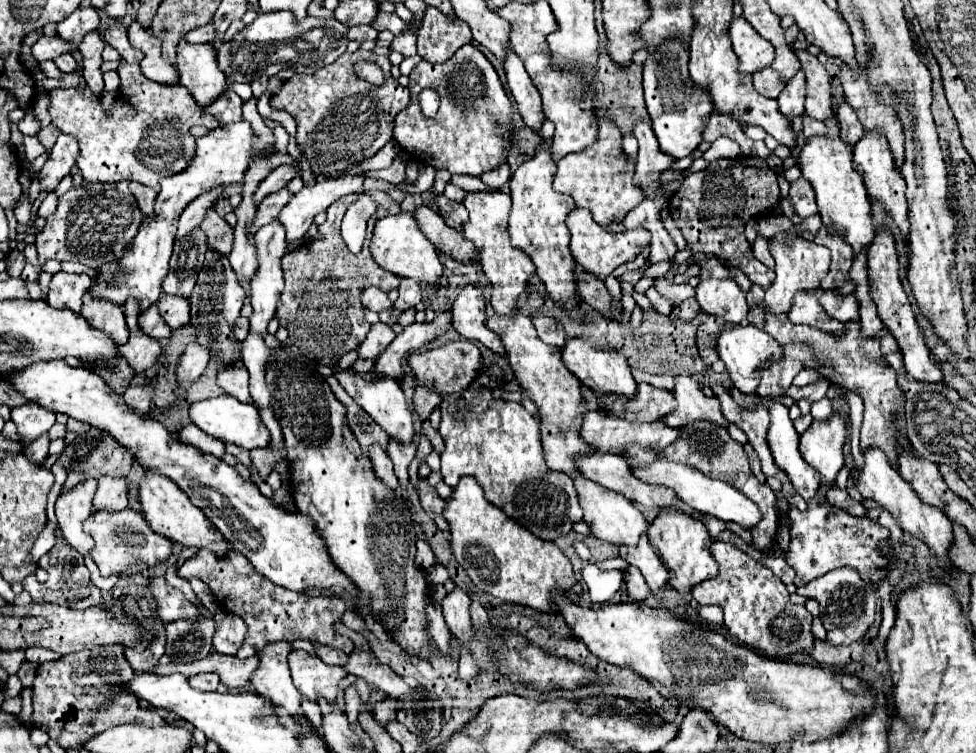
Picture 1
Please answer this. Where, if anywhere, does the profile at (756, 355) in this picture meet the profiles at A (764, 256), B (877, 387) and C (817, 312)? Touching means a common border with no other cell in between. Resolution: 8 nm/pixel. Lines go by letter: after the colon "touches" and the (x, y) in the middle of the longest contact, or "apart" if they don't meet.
A: apart
B: touches (772, 361)
C: apart

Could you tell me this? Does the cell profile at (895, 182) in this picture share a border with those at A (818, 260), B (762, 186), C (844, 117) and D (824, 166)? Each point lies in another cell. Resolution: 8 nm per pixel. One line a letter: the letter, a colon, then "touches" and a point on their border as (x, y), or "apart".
A: apart
B: apart
C: touches (859, 138)
D: touches (858, 173)

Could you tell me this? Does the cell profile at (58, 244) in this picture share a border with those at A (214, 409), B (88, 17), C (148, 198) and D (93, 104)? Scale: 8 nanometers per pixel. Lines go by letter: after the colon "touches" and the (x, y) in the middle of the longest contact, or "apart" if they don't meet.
A: apart
B: apart
C: touches (135, 200)
D: touches (106, 182)

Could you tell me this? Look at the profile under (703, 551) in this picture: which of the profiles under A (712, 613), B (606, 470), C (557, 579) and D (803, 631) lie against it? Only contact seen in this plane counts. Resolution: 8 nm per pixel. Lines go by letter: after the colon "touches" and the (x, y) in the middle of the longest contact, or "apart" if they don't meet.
A: apart
B: touches (671, 507)
C: apart
D: touches (717, 567)

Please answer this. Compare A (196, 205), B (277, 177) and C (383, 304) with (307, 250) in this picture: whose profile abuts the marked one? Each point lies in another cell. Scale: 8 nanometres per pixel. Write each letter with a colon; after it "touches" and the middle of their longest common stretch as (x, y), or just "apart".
A: apart
B: apart
C: touches (367, 288)

